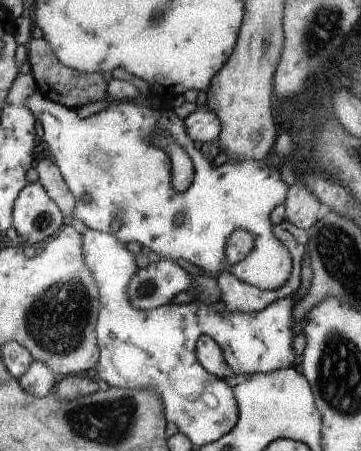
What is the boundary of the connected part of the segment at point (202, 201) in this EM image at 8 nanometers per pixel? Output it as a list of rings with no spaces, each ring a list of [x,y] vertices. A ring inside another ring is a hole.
[[[37,89],[28,96],[26,106],[43,127],[43,140],[76,198],[72,216],[88,228],[112,232],[124,244],[139,242],[161,259],[190,262],[216,279],[228,270],[238,280],[265,291],[278,290],[288,282],[293,267],[291,254],[274,236],[270,212],[284,204],[289,187],[282,182],[280,172],[270,166],[271,156],[262,162],[229,159],[214,168],[186,134],[184,119],[164,105],[152,109],[134,101],[113,101],[106,110],[80,118],[76,109],[51,101]],[[158,130],[168,132],[192,161],[194,182],[186,194],[176,194],[172,188],[170,155],[147,142],[147,137]],[[116,214],[122,214],[122,228],[114,231],[110,222]],[[178,216],[182,224],[174,224]],[[235,230],[252,234],[254,246],[244,260],[228,264],[226,244]]]

